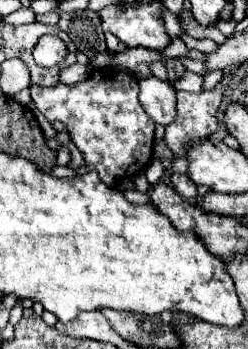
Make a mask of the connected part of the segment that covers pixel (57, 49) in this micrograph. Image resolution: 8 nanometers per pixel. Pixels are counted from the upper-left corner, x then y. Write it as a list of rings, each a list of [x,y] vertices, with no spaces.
[[[45,35],[33,49],[33,57],[39,65],[57,65],[65,59],[65,43],[59,37]]]

